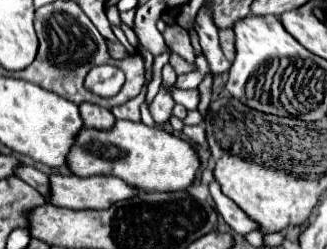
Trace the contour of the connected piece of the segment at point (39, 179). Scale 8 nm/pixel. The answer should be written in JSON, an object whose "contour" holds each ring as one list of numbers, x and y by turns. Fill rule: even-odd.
{"contour":[[21,164,21,166,17,166,17,176,21,176,21,180,25,180,29,186,37,188,37,190,47,198,47,194,49,194,47,174,39,172,39,170,33,168,33,166,25,166,25,164]]}

